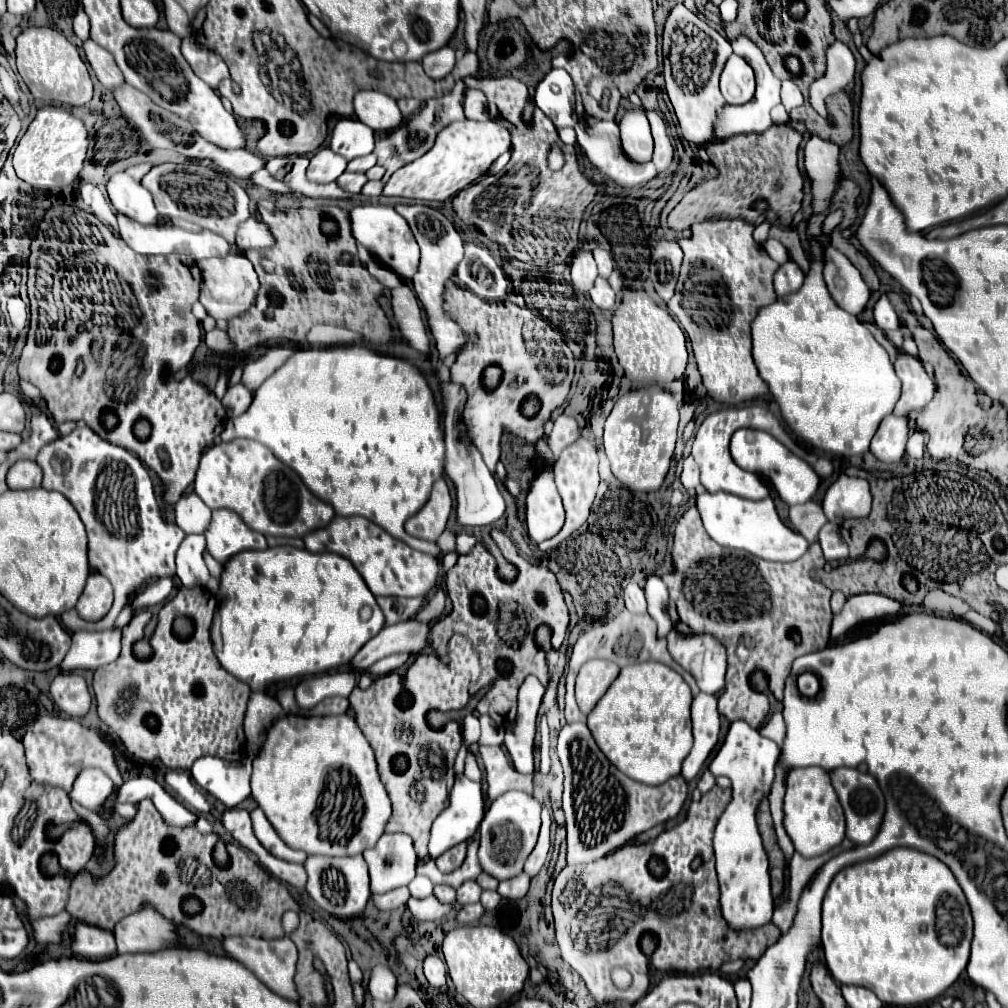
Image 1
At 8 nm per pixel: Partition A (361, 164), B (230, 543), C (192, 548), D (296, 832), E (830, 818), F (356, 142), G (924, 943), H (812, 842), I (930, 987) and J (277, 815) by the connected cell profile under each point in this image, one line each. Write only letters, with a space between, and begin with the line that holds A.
A
B
C
D J
E H
F
G I

